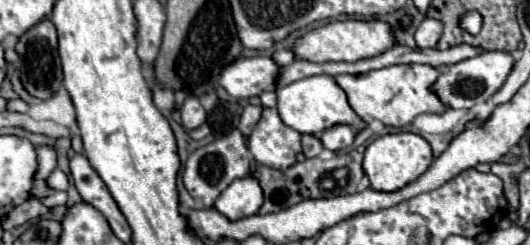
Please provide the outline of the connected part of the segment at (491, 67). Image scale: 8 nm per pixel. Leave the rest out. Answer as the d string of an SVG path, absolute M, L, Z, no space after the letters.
M483 51L477 57L459 61L445 67L437 81L431 85L431 91L451 109L471 109L475 103L487 101L507 79L513 67L513 57L505 51Z

